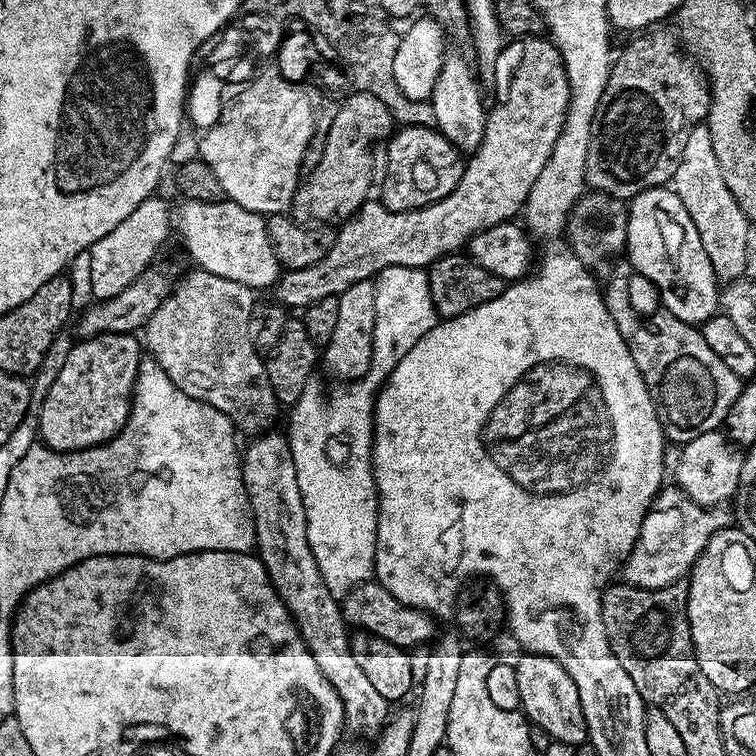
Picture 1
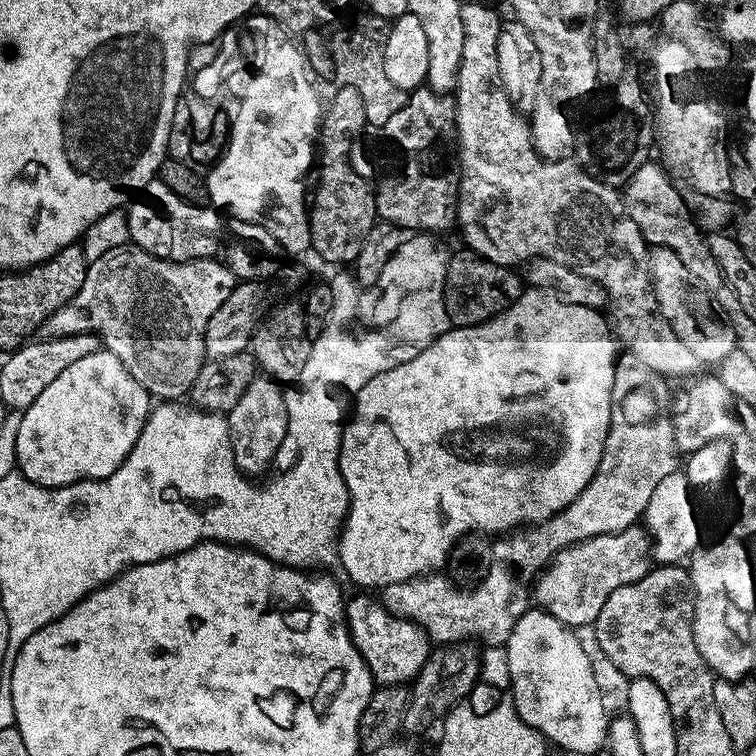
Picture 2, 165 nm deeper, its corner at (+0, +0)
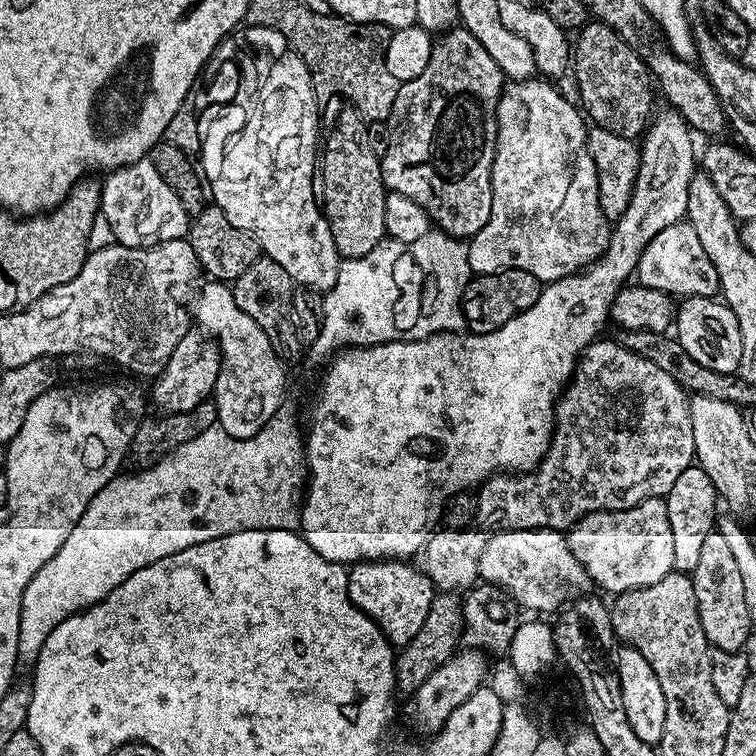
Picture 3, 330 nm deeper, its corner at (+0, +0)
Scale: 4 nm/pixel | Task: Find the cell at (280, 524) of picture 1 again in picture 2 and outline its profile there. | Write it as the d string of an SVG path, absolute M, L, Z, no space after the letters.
M257 374L238 398L234 410L226 413L228 417L228 442L234 450L234 462L239 471L256 478L259 472L267 473L273 467L278 446L286 438L288 411L281 385L270 377Z

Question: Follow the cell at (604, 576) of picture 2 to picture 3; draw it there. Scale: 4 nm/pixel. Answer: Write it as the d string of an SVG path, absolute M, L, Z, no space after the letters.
M535 528L524 531L500 531L491 533L483 546L483 552L479 560L479 579L485 583L499 586L509 599L515 601L521 609L532 610L534 614L544 614L540 612L557 613L564 605L570 601L581 597L592 588L592 583L586 570L577 559L574 558L573 551L570 550L567 535L555 528Z

